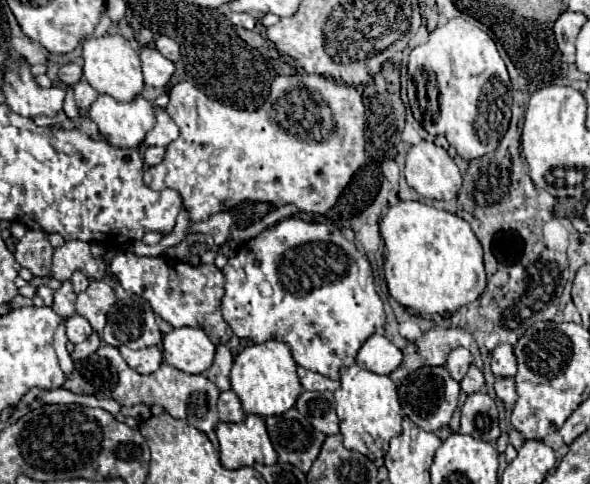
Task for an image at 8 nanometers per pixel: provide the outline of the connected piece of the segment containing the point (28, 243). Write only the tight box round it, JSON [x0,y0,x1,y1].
[16,229,54,277]

